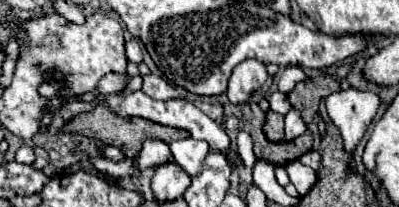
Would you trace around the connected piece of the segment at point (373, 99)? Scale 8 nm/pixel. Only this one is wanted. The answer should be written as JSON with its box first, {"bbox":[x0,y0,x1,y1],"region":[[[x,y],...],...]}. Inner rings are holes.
{"bbox":[325,89,381,155],"region":[[[343,89],[331,93],[325,99],[325,105],[333,125],[341,131],[347,155],[353,155],[355,147],[365,135],[365,129],[369,127],[381,105],[379,97],[371,91]]]}

